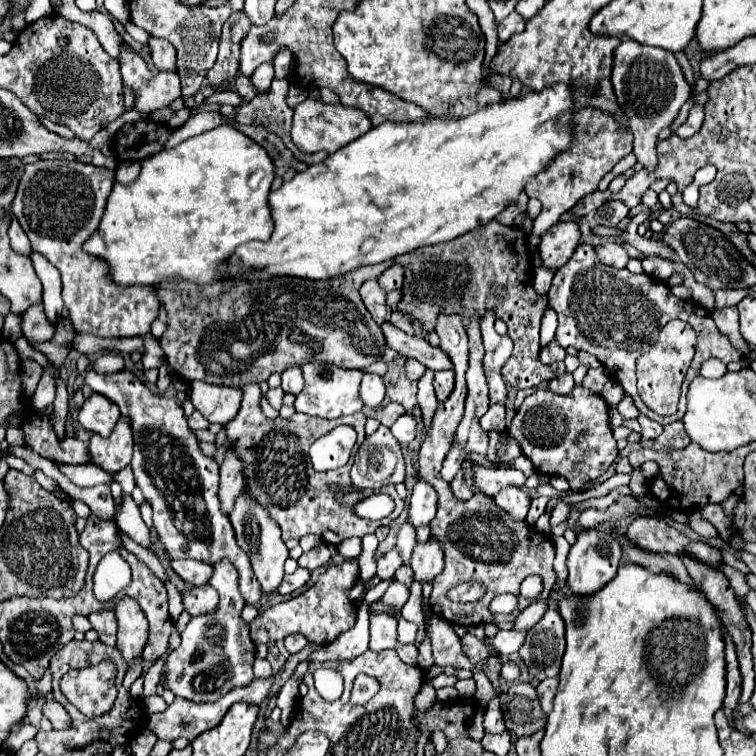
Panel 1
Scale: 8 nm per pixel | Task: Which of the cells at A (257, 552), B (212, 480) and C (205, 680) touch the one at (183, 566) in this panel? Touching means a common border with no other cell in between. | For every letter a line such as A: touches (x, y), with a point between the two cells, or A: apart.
A: apart
B: touches (194, 559)
C: touches (212, 574)

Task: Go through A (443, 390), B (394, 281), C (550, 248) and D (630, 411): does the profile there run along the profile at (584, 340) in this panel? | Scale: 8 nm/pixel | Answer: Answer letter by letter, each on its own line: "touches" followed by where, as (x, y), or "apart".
A: apart
B: apart
C: touches (570, 257)
D: touches (633, 401)

